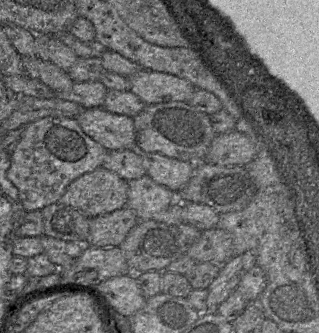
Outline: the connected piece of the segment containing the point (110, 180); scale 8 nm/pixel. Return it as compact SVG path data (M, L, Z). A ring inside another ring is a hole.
M101 166L72 181L58 201L92 218L125 207L128 189L126 180Z

